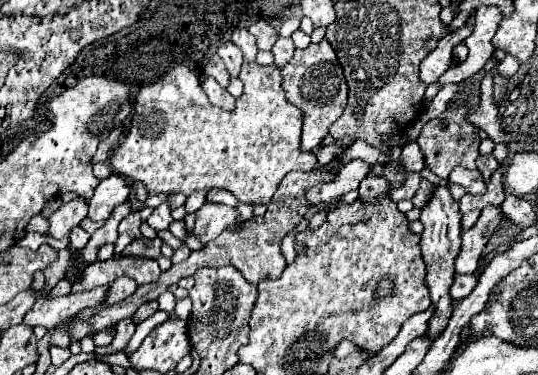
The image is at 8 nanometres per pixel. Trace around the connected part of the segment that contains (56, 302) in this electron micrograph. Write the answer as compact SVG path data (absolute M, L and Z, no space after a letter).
M97 287L83 293L71 293L65 297L41 297L35 301L33 309L25 315L25 325L37 327L43 325L47 329L57 327L63 319L75 317L79 311L87 307L101 305L105 301L105 295L109 293L109 287Z

